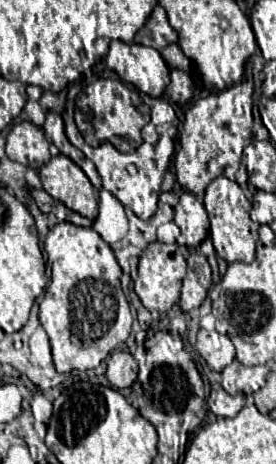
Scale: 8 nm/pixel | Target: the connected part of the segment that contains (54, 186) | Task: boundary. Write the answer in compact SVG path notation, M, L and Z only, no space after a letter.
M55 155L41 167L43 189L61 201L65 207L77 211L83 217L97 217L99 191L91 185L87 175L79 165L75 165L65 155Z

